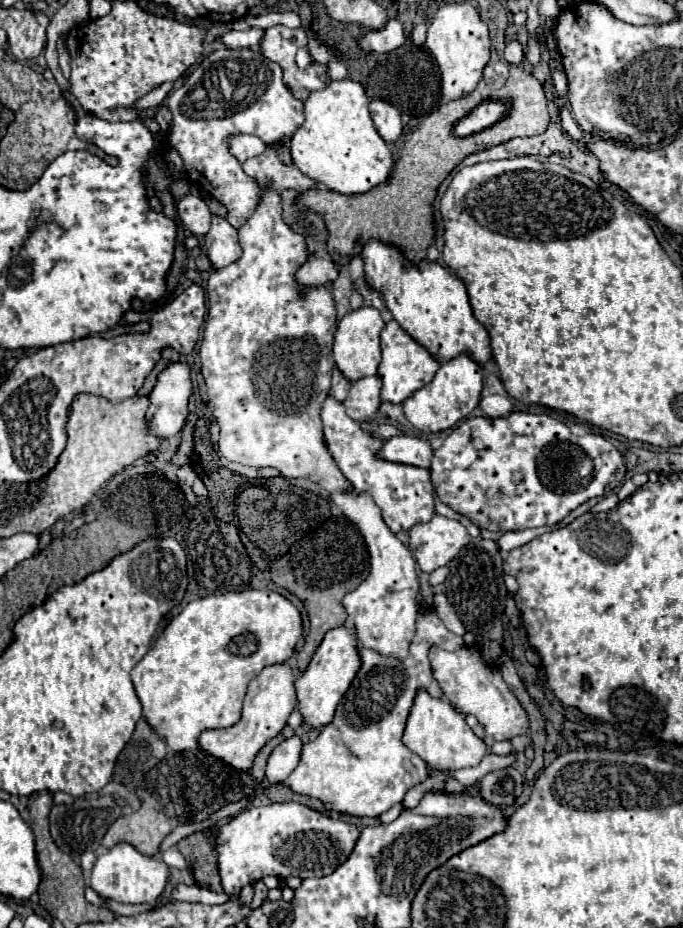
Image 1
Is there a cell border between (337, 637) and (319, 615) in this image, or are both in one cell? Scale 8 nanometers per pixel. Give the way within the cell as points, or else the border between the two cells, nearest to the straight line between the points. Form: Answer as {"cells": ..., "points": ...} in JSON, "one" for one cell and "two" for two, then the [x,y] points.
{"cells":"two","points":[[298,674],[306,671],[314,652],[322,643],[326,632],[348,623]]}

